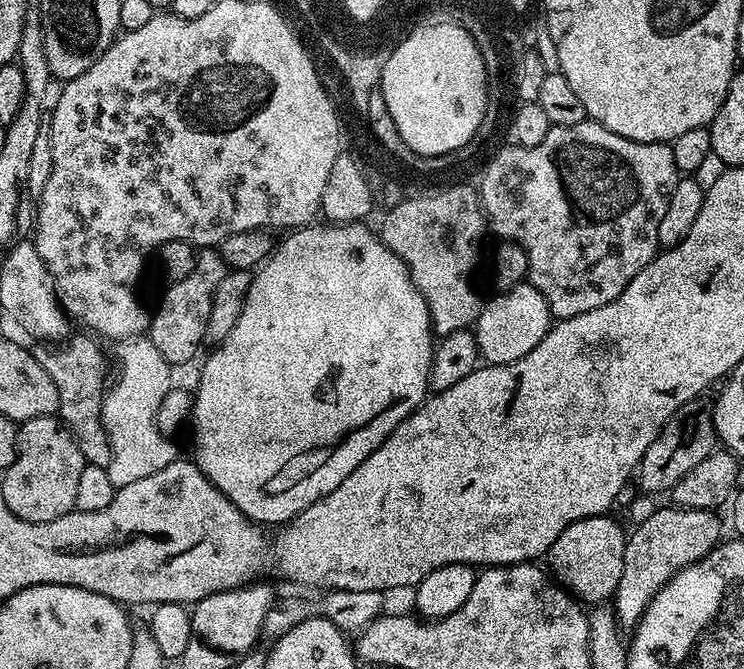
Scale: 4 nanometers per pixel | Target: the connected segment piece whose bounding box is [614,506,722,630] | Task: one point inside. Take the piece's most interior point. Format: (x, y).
(672, 538)

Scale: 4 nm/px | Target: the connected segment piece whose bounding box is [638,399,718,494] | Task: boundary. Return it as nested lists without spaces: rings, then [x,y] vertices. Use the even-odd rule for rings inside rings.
[[[695,399],[681,406],[666,422],[660,436],[654,438],[654,442],[650,442],[646,454],[640,459],[638,469],[638,480],[640,476],[638,488],[641,493],[671,493],[675,484],[683,476],[690,474],[690,470],[694,470],[694,466],[698,466],[698,462],[702,462],[702,458],[706,458],[717,447],[718,441],[716,427],[712,421],[712,409],[707,403],[705,405],[700,403],[704,402]]]

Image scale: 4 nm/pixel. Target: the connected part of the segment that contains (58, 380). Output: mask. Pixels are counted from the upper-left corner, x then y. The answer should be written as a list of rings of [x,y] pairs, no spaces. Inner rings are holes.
[[[69,335],[63,341],[62,346],[53,347],[56,348],[53,352],[48,352],[47,343],[37,343],[34,355],[46,370],[46,374],[50,374],[50,378],[54,378],[54,386],[58,390],[58,402],[60,403],[59,419],[76,439],[76,445],[84,456],[85,464],[107,468],[112,447],[107,434],[104,433],[104,423],[100,417],[106,391],[104,352],[95,344],[97,341],[91,335],[88,336]]]

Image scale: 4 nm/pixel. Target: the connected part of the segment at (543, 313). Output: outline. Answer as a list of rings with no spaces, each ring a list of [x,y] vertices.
[[[531,282],[516,284],[504,292],[496,292],[493,300],[483,305],[474,325],[476,344],[481,357],[490,364],[509,364],[534,350],[554,323],[546,298]]]

